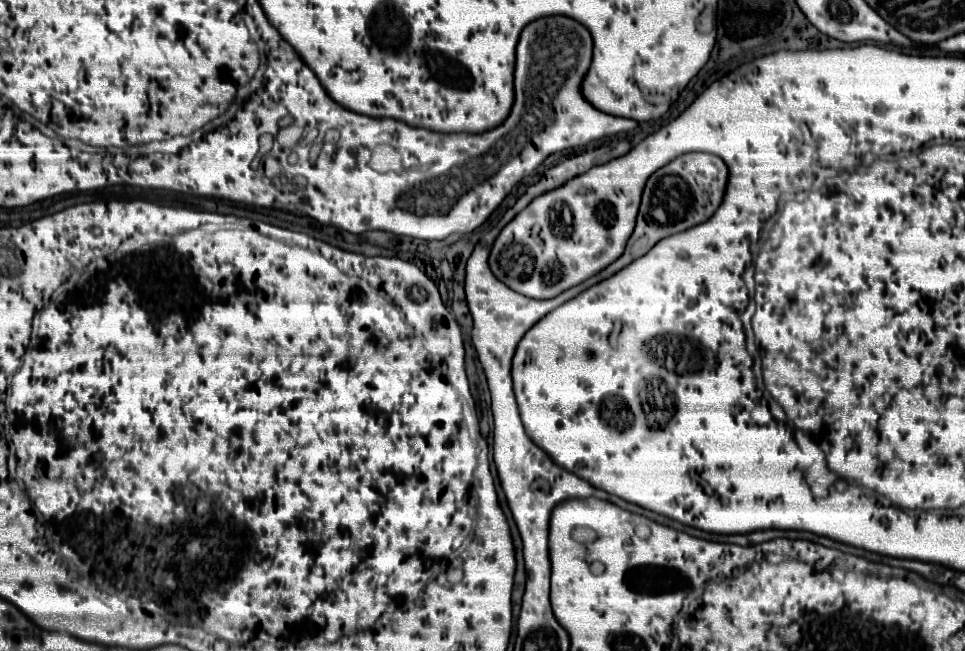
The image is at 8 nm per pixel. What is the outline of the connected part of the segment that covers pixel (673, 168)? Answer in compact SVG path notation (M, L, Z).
M704 152L682 154L664 168L660 168L660 174L656 174L656 190L654 176L650 176L642 194L636 230L628 240L626 252L622 254L622 268L628 266L632 260L644 256L658 240L706 222L718 210L722 196L726 192L726 184L728 168L724 160Z

